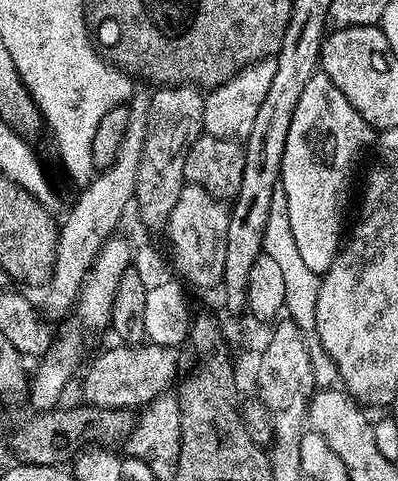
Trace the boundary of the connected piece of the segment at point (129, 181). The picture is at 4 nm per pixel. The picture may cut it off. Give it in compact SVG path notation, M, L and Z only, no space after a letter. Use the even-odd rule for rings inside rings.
M134 90L127 106L129 120L127 131L123 133L123 141L119 144L119 153L115 153L115 161L104 169L98 170L88 183L80 188L81 196L73 203L73 208L62 218L57 232L57 248L55 249L55 265L44 288L45 311L50 320L61 317L74 310L81 286L85 283L87 273L99 253L99 249L114 234L113 231L121 223L125 210L130 210L135 199L135 181L139 181L139 157L143 157L143 141L147 137L147 113L149 112L150 92Z

